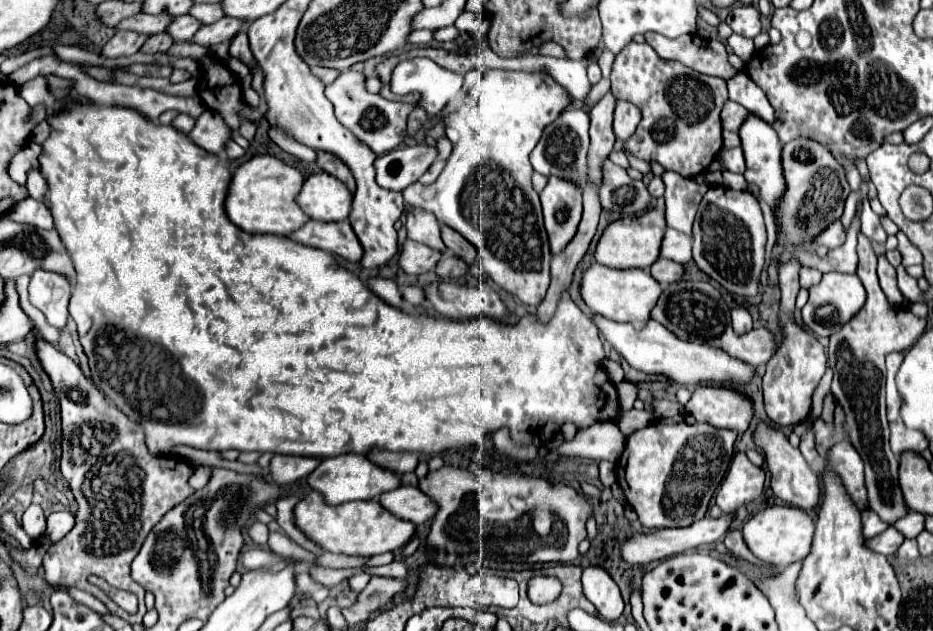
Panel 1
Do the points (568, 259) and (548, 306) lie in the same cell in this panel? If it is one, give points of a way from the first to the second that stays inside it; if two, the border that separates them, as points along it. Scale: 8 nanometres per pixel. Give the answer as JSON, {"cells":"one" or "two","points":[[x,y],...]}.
{"cells":"one","points":[[560,283]]}

